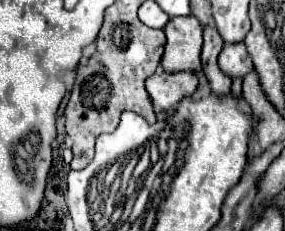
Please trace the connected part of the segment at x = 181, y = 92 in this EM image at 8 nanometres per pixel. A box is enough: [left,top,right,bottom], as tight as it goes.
[145,68,197,110]

